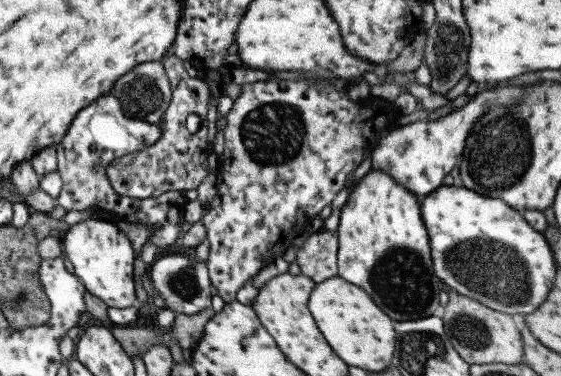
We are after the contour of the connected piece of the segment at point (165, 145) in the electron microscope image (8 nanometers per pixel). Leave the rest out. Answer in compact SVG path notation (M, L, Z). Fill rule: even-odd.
M167 53L161 60L169 87L171 100L160 120L161 133L158 140L142 150L126 153L113 158L106 165L105 175L112 190L122 197L131 199L154 198L166 191L195 190L208 174L206 143L206 113L210 106L210 92L204 79L190 77L182 67L182 61ZM189 114L200 118L199 127L194 133L184 127L184 120Z

